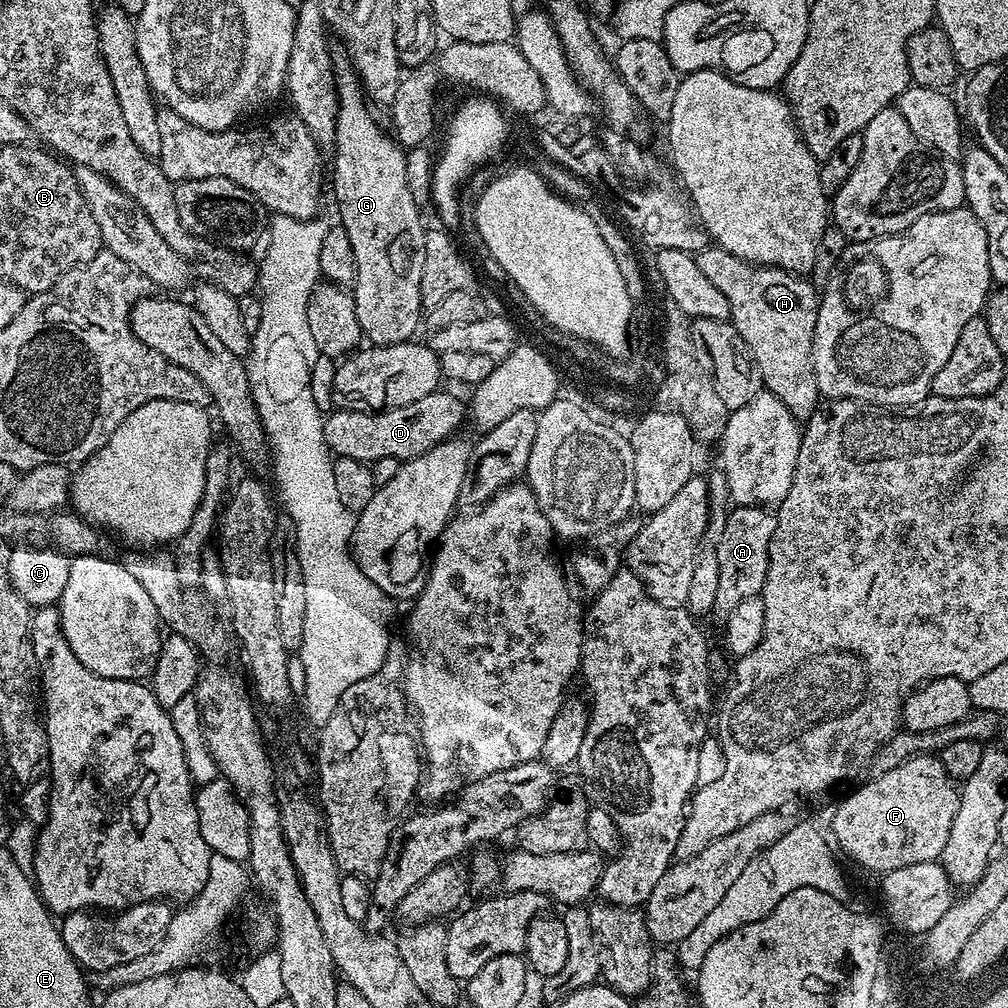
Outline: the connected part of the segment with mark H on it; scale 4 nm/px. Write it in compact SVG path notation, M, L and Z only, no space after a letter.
M709 246L701 252L695 253L698 262L698 270L722 290L726 302L730 302L732 315L730 322L742 334L742 342L750 350L755 358L760 371L760 383L797 422L807 422L814 410L821 403L822 397L818 390L818 378L814 378L813 370L813 336L817 326L817 307L820 304L820 294L811 279L795 272L787 272L781 268L771 268L765 264L751 264L734 254L730 254L725 248Z

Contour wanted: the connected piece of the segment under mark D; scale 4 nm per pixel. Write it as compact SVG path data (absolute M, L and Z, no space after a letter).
M437 390L426 394L426 398L418 398L418 402L410 402L410 406L401 408L386 408L383 410L360 410L364 412L339 412L333 411L324 421L324 441L331 450L333 457L354 458L371 462L378 458L398 458L401 462L412 460L426 450L438 446L444 440L455 437L456 432L466 420L466 404L456 396L451 396L445 390Z

